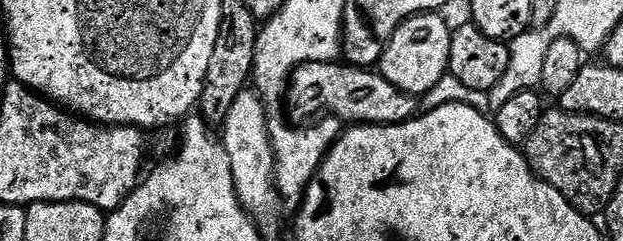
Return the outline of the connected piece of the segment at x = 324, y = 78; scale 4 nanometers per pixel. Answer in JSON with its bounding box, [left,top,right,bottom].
[287,61,419,126]

